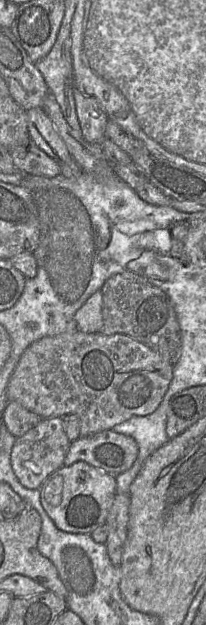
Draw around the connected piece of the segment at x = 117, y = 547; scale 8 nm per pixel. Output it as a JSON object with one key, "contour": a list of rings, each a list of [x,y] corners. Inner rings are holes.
{"contour":[[[117,492],[105,522],[108,529],[105,545],[115,567],[121,567],[123,559],[128,535],[129,506],[129,493]]]}

